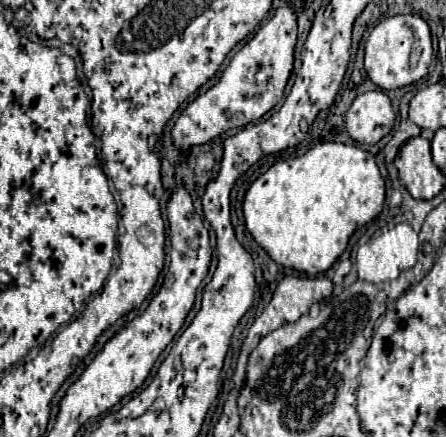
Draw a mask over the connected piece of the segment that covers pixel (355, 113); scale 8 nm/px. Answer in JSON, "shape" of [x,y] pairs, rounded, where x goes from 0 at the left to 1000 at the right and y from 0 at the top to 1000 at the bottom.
{"shape":[[[857,206],[816,211],[776,256],[776,297],[803,330],[843,330],[879,297],[883,275],[874,224]]]}

